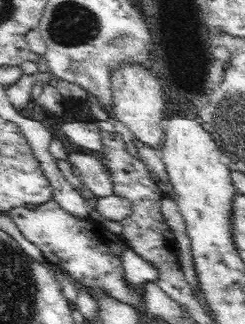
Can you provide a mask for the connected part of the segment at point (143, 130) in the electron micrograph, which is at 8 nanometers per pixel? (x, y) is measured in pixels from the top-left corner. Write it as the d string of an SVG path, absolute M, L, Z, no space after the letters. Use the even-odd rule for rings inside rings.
M124 62L122 66L116 66L112 70L111 74L111 89L112 89L112 108L111 115L116 120L124 123L132 133L134 137L142 142L146 143L153 149L160 148L162 146L164 133L164 127L162 122L168 116L162 112L166 106L166 100L162 98L164 96L163 87L159 80L154 76L153 72L145 69L145 66L134 65L133 62Z

